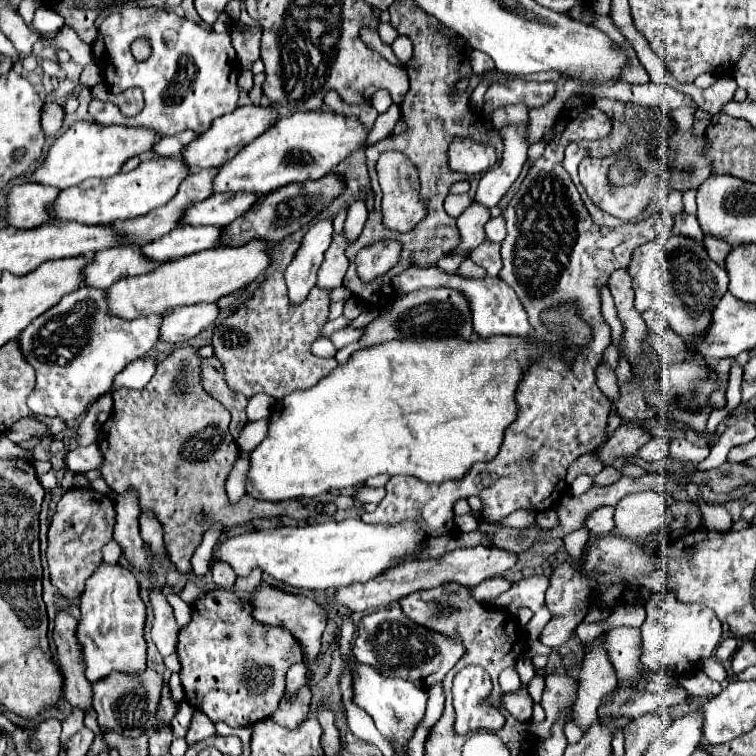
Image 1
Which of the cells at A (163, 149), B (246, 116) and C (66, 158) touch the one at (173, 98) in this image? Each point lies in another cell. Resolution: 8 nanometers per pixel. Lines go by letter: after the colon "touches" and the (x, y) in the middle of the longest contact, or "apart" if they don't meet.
A: touches (179, 132)
B: touches (216, 119)
C: touches (127, 125)

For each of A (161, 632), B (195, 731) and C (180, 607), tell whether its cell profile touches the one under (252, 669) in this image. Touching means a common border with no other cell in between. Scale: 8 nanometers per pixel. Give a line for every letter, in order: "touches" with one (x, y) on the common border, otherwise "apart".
A: touches (177, 640)
B: touches (206, 715)
C: touches (190, 617)

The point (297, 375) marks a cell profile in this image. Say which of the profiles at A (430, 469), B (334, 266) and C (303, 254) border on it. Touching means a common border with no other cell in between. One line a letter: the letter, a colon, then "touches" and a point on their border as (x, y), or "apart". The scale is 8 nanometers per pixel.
A: touches (308, 387)
B: touches (322, 288)
C: touches (288, 295)

